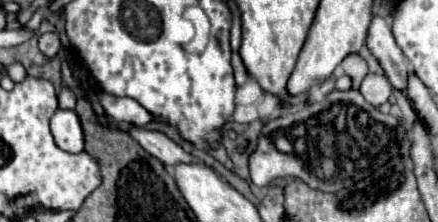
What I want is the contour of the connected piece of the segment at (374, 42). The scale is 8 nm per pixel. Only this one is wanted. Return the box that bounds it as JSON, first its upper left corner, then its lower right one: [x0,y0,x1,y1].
[366,16,414,92]

